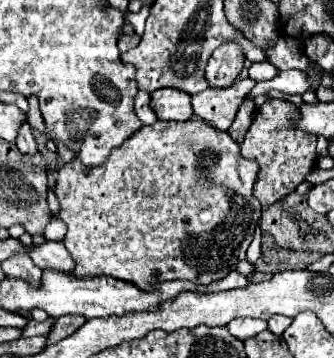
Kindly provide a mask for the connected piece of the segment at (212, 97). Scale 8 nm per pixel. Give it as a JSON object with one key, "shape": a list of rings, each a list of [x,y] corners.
{"shape":[[[238,78],[232,88],[226,88],[226,90],[208,88],[200,94],[194,94],[192,96],[194,114],[218,130],[228,130],[234,122],[234,116],[236,116],[240,104],[244,102],[246,94],[254,86],[256,86],[256,80]]]}

